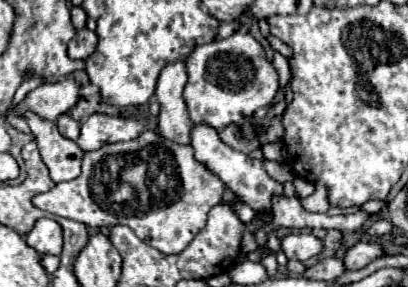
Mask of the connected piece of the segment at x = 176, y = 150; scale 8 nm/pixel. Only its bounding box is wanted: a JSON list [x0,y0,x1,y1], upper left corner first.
[32,131,224,255]

